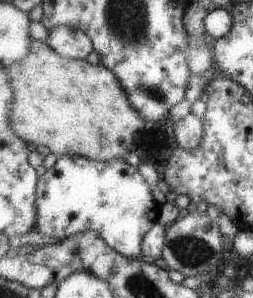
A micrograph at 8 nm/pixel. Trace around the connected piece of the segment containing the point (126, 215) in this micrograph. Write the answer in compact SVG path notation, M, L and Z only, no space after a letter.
M73 154L59 157L55 166L41 176L38 195L39 232L64 239L79 232L93 230L101 233L101 236L118 252L133 259L145 256L145 237L160 222L164 205L157 202L152 185L141 169L132 166L127 160L117 158L117 160L101 162L84 156L73 156Z

